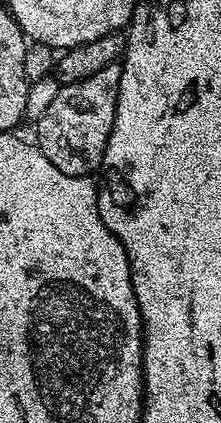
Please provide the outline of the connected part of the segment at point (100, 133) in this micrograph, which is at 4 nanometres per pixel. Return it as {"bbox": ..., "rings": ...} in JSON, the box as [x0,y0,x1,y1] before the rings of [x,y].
{"bbox":[35,63,122,177],"rings":[[[119,63],[103,66],[102,70],[88,78],[61,86],[46,114],[35,121],[36,147],[44,157],[54,162],[54,166],[58,166],[58,170],[62,170],[62,174],[91,177],[92,171],[103,165],[106,142],[116,117],[121,82],[122,67]]]}

